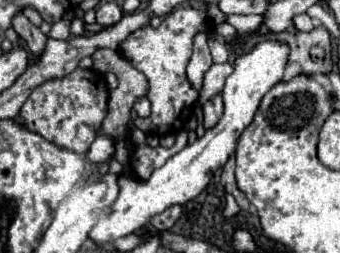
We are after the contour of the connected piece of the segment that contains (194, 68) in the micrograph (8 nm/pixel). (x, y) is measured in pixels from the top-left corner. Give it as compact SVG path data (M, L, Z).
M197 32L195 34L195 42L193 42L193 56L189 60L189 66L187 66L187 76L193 84L195 90L201 88L201 80L203 80L203 74L209 70L209 66L213 64L211 60L211 54L209 54L209 48L207 48L207 40L209 40L209 32Z

